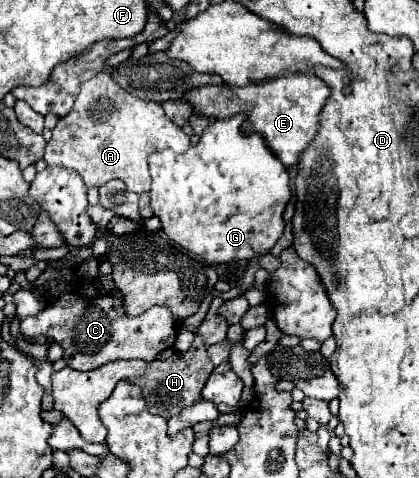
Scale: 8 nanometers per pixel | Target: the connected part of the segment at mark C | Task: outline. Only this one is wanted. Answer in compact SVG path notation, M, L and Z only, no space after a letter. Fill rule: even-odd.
M65 291L51 299L47 307L21 321L21 331L27 337L47 335L65 351L65 361L71 369L91 371L117 359L153 361L157 353L171 347L177 337L175 319L169 307L151 307L139 317L131 317L123 309L123 301L113 295L81 297L77 291Z

